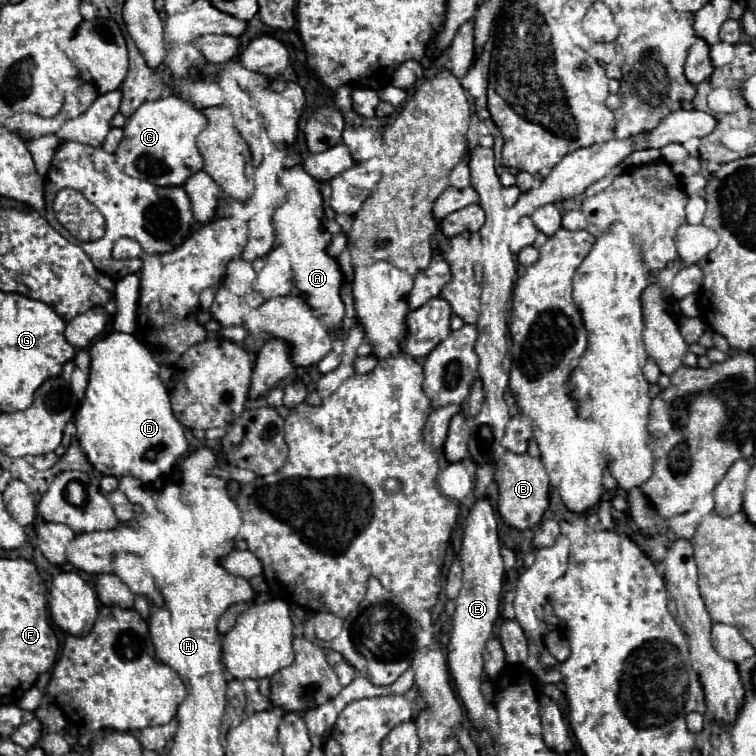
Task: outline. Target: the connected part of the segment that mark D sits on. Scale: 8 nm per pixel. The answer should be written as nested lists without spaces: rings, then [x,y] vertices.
[[[111,332],[91,346],[89,364],[89,384],[85,390],[85,400],[75,416],[79,444],[89,458],[89,462],[101,472],[115,478],[133,476],[145,484],[159,484],[161,476],[167,474],[173,462],[187,452],[185,430],[173,416],[169,408],[169,398],[165,384],[159,380],[159,364],[151,352],[135,340],[133,334]]]

